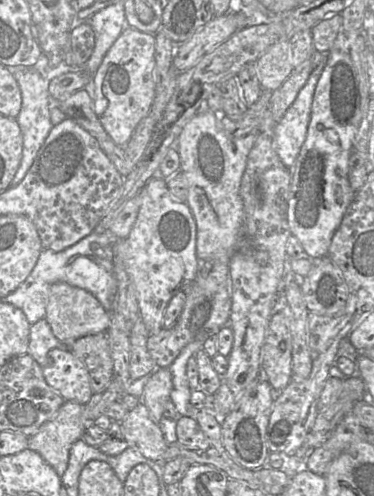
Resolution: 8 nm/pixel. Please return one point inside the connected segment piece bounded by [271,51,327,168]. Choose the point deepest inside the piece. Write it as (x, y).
(289, 134)

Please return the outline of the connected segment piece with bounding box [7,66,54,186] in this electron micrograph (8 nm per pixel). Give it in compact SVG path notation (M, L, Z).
M8 66L16 79L22 96L20 112L16 118L23 137L23 150L19 168L12 180L11 186L19 184L32 166L34 159L49 135L53 124L50 120L50 108L53 101L49 94L49 78L42 76L34 66Z

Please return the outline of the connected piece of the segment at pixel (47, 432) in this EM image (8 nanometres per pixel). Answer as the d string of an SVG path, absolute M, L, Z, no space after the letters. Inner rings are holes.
M65 401L56 414L31 437L28 449L38 454L57 472L64 474L69 460L69 451L74 442L82 438L85 428L93 421L86 421L83 417L84 405L77 402Z

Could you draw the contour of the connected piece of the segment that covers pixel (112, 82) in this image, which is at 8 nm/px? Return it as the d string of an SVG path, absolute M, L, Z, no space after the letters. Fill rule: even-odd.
M127 26L105 54L85 87L103 128L120 147L147 116L155 97L155 35Z

